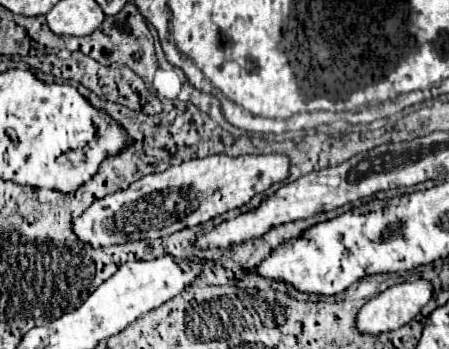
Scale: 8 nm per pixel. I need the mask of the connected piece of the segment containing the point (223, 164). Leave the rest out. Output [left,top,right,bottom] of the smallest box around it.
[73,155,289,249]

